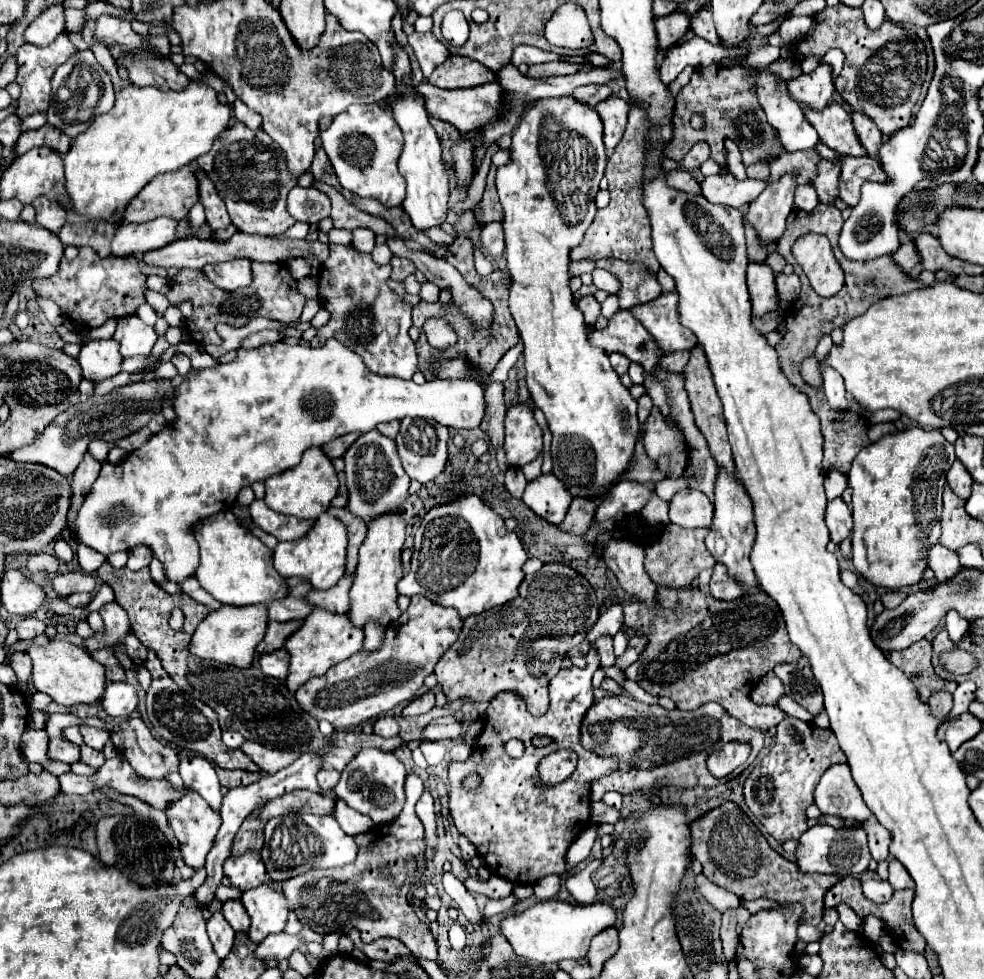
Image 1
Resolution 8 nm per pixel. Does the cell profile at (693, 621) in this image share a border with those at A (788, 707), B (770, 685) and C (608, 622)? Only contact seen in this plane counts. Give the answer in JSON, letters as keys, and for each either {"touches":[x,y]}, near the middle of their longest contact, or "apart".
{"A":{"touches":[781,710]},"B":{"touches":[754,688]},"C":{"touches":[623,615]}}

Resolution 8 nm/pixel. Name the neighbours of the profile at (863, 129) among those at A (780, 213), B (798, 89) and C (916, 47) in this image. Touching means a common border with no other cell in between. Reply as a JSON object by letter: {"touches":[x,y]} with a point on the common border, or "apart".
{"A":"apart","B":"apart","C":{"touches":[871,118]}}

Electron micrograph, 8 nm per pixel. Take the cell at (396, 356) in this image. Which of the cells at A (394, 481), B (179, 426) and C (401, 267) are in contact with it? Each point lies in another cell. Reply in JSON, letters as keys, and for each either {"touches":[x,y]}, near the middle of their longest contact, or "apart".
{"A":"apart","B":{"touches":[360,357]},"C":{"touches":[391,269]}}

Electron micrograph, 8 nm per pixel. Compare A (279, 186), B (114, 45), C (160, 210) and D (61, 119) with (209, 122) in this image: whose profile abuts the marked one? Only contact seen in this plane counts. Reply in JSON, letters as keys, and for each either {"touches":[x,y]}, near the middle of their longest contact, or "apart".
{"A":{"touches":[211,145]},"B":{"touches":[162,89]},"C":{"touches":[149,183]},"D":{"touches":[97,114]}}

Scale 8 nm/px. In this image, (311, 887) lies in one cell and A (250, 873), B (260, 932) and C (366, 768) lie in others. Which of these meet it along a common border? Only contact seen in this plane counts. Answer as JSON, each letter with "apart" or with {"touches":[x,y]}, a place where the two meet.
{"A":"apart","B":{"touches":[284,897]},"C":{"touches":[402,806]}}

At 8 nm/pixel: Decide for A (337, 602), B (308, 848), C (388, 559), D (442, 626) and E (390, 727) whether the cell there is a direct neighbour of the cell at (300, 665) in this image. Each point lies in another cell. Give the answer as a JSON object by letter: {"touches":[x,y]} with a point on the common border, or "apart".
{"A":{"touches":[330,611]},"B":"apart","C":{"touches":[351,623]},"D":{"touches":[327,669]},"E":"apart"}

